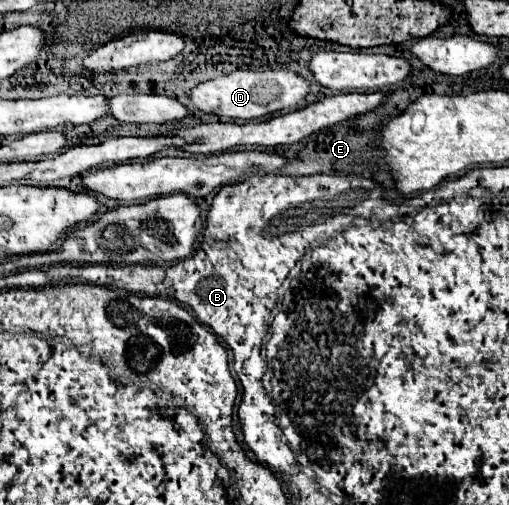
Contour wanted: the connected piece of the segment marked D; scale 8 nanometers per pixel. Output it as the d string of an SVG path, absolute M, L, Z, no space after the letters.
M236 70L232 74L218 76L214 80L196 86L190 92L190 98L194 106L200 108L202 112L210 112L226 118L252 120L252 118L264 118L270 114L286 112L298 106L308 92L310 92L310 82L292 70L268 70L268 72Z

